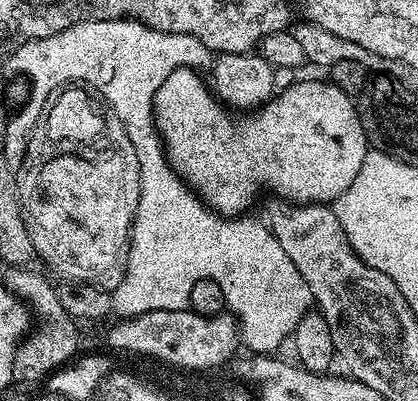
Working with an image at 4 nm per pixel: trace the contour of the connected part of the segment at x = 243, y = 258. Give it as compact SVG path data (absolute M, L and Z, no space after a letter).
M110 19L109 21L85 21L73 25L69 29L61 29L61 33L53 33L53 37L45 37L47 47L43 47L40 39L36 39L39 45L39 55L43 55L43 59L39 59L39 71L43 71L43 75L39 75L39 83L47 83L47 90L53 89L60 83L60 80L79 79L81 81L89 81L89 85L102 92L106 99L111 99L111 103L115 103L115 111L126 123L126 134L129 134L131 145L134 152L137 153L137 163L139 172L141 173L141 189L139 190L139 223L135 224L135 251L131 251L131 267L121 272L120 281L116 287L113 287L111 297L111 306L114 314L119 317L130 317L132 315L140 315L141 313L149 313L150 311L186 311L191 306L189 301L189 292L193 289L193 285L197 285L197 281L202 279L212 279L217 281L217 285L221 285L221 289L227 298L227 307L237 316L239 324L239 333L241 343L246 350L251 353L275 353L283 342L288 342L289 336L294 332L295 326L303 319L303 316L313 307L313 296L309 285L305 281L305 277L301 277L301 273L297 269L297 265L293 265L293 261L289 261L289 256L285 254L285 249L281 249L281 241L277 241L277 237L267 226L266 222L251 219L248 223L243 223L239 227L240 220L235 217L224 217L217 211L212 211L190 187L187 182L179 176L171 167L171 162L167 160L167 151L163 148L163 141L159 137L159 130L155 124L153 108L155 106L155 94L157 89L169 77L169 73L178 71L180 67L189 67L192 69L203 69L212 62L213 53L204 43L199 41L193 35L182 35L181 33L167 33L158 31L152 27L146 27L144 23L133 19Z

